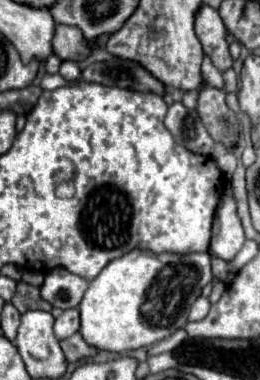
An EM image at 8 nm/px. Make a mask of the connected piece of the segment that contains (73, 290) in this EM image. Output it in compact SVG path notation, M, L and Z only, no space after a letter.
M53 268L53 270L49 270L47 276L45 276L45 284L41 286L41 296L43 296L47 302L51 302L55 308L63 308L63 310L65 310L65 308L75 308L75 306L79 306L83 294L85 294L85 290L87 290L87 286L89 286L89 282L87 282L85 278L81 278L81 276L77 276L77 274L71 274L71 272L67 272L65 268Z

